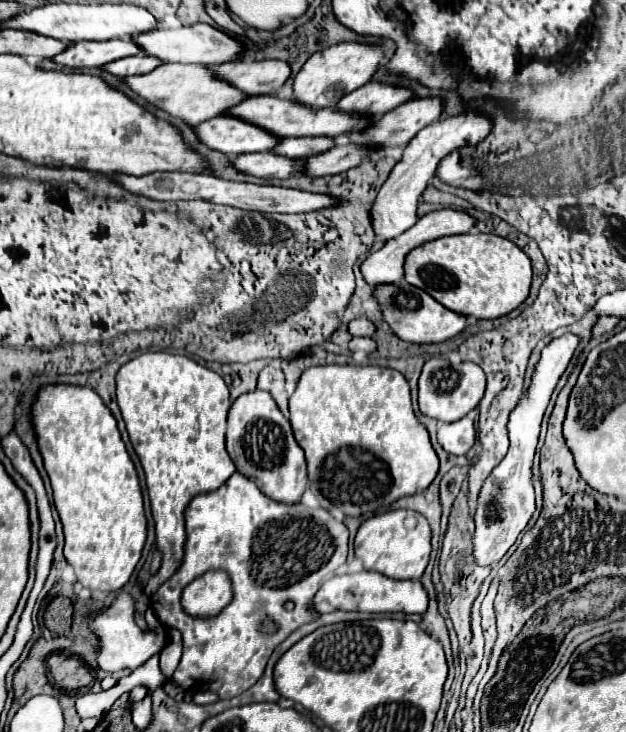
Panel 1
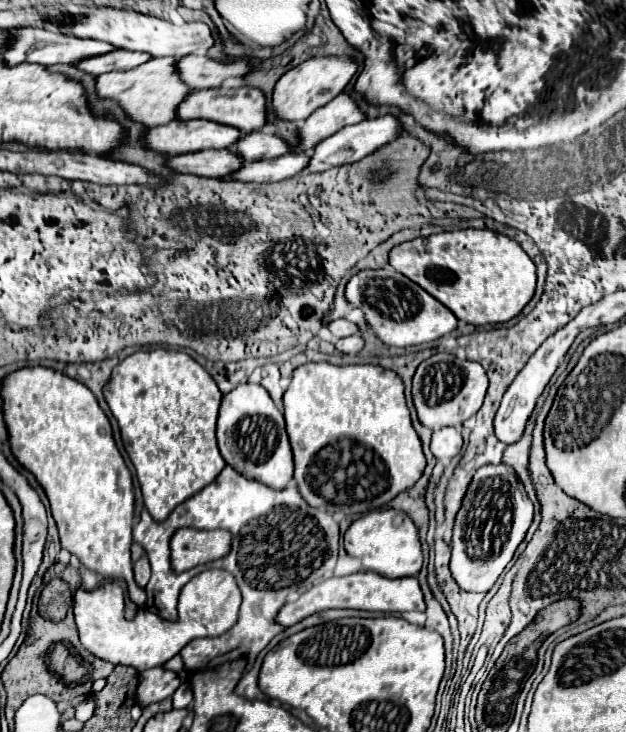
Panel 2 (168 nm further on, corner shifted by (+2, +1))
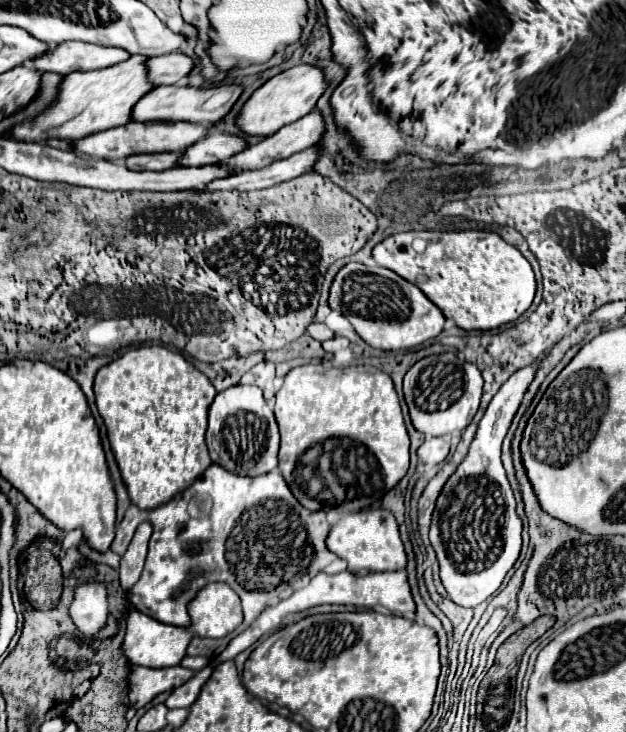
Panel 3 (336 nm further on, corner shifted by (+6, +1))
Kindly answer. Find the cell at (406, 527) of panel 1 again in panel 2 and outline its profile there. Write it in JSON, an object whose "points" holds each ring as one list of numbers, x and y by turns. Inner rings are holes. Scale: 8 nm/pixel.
{"points":[[378,508,354,520,344,534,344,548,350,556,362,562,364,570,378,572,388,578,416,576,422,568,422,548,418,540,418,528,408,516,393,508],[394,519,402,519,400,525,395,525]]}

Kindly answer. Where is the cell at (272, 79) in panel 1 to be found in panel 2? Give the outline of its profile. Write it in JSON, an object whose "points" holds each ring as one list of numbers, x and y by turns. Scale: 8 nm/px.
{"points":[[202,54,194,56,182,56,182,60,176,60,176,72,182,76,182,82,192,88,216,88,230,76,244,76,248,72,248,64,244,60,222,64,216,60,210,60]]}

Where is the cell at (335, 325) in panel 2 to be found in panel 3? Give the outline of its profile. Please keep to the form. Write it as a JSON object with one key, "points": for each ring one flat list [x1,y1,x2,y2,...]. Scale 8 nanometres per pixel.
{"points":[[312,322,312,324,310,324,310,328,308,328,308,334,310,334,312,338,320,340,320,342,330,340,330,338,334,338,334,336,336,336,336,334,326,326,326,324,320,324,320,322]]}

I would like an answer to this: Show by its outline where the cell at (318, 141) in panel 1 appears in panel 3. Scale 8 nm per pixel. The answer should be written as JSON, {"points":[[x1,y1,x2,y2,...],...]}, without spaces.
{"points":[[214,130,206,138,202,138,198,144,184,150,182,164,184,166,220,164,220,162,228,160,230,156,236,156,238,152,242,152,246,148,248,148,248,142,244,138]]}

